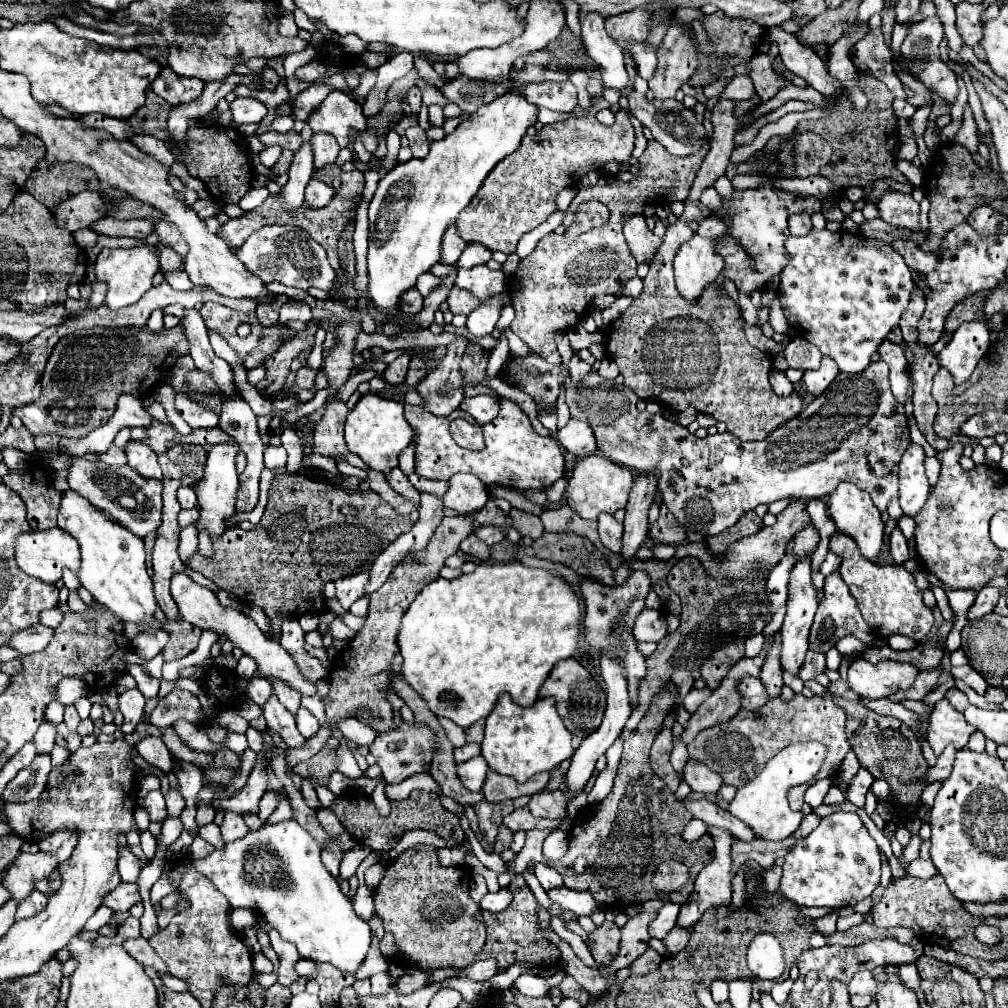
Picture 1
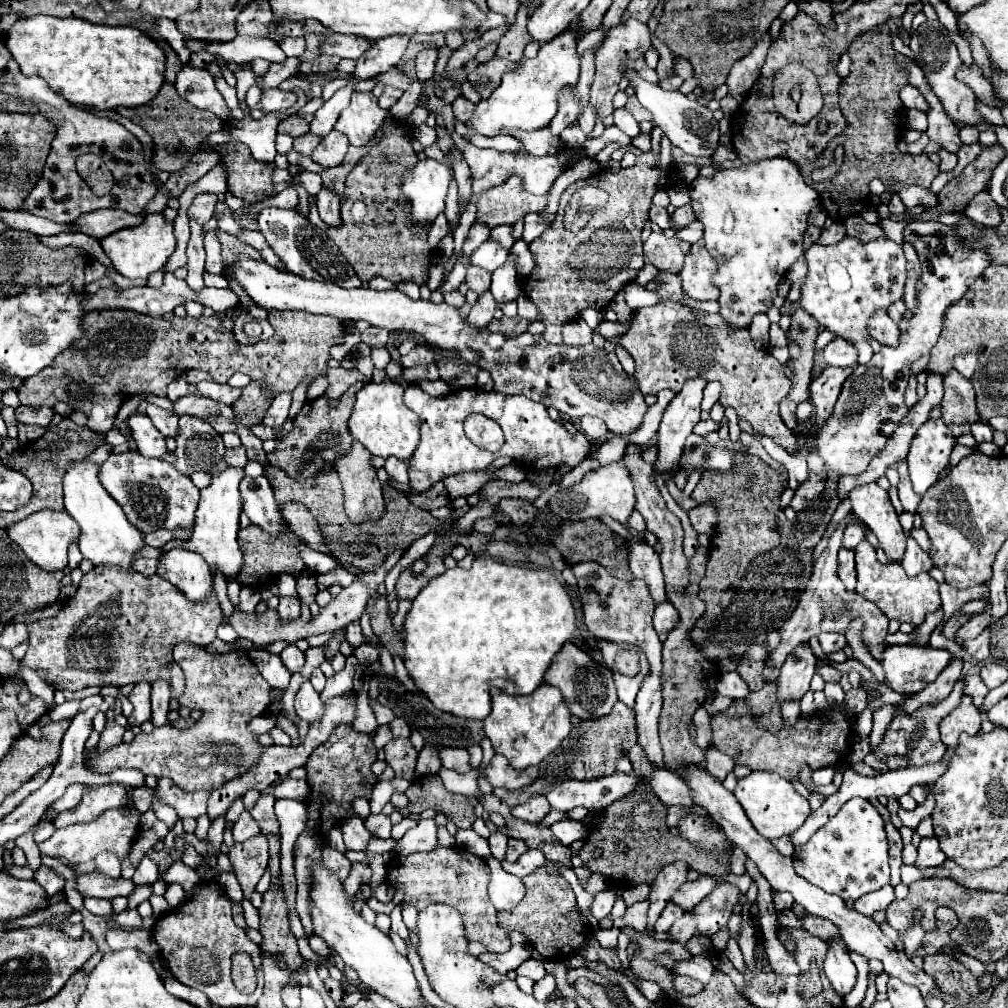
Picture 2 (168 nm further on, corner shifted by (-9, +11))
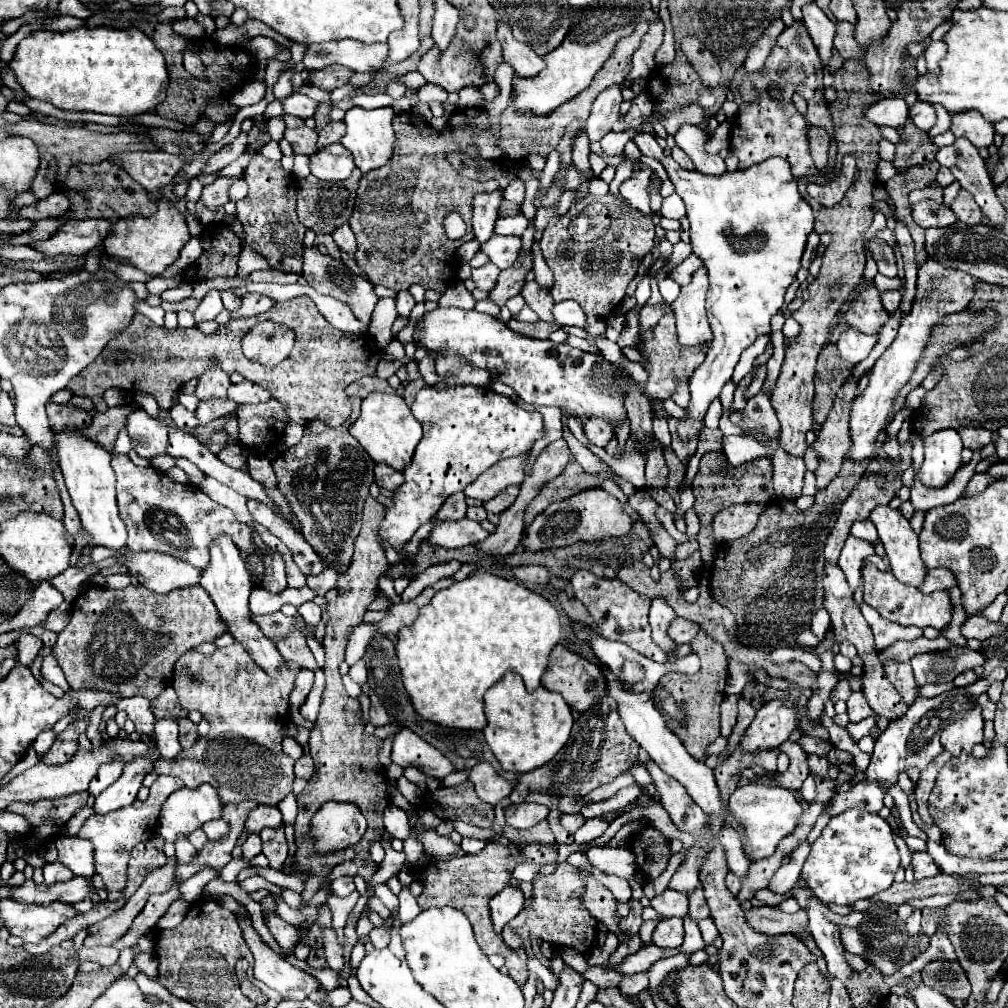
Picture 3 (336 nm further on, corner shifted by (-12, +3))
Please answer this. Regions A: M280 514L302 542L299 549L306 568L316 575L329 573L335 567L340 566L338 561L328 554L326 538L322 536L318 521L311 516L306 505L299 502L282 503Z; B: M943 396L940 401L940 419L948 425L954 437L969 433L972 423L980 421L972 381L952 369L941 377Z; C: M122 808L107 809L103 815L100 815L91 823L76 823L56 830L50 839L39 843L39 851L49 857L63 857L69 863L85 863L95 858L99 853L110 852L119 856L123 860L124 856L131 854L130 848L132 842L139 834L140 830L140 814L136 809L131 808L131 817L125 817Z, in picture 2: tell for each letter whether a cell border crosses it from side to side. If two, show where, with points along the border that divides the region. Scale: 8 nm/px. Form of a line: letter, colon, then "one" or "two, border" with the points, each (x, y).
A: two, border (302, 543), (315, 549), (327, 553)
B: one
C: one

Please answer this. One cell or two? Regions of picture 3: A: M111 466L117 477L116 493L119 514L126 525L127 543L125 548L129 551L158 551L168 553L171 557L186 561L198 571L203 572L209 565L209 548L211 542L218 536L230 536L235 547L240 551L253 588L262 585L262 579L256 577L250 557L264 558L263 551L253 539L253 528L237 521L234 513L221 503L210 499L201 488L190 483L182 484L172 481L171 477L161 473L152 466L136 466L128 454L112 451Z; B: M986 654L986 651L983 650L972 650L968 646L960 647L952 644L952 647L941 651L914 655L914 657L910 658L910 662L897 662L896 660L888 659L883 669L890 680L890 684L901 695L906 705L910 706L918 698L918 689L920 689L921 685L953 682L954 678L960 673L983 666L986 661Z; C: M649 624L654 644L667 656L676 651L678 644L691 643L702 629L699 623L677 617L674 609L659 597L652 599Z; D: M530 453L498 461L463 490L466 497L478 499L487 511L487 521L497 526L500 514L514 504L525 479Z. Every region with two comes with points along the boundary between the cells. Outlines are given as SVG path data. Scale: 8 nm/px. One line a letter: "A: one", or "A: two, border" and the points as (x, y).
A: one
B: two, border (909, 662), (914, 681), (919, 686)
C: two, border (676, 616), (667, 628), (667, 634), (677, 644)
D: two, border (520, 485), (511, 484), (482, 503)

